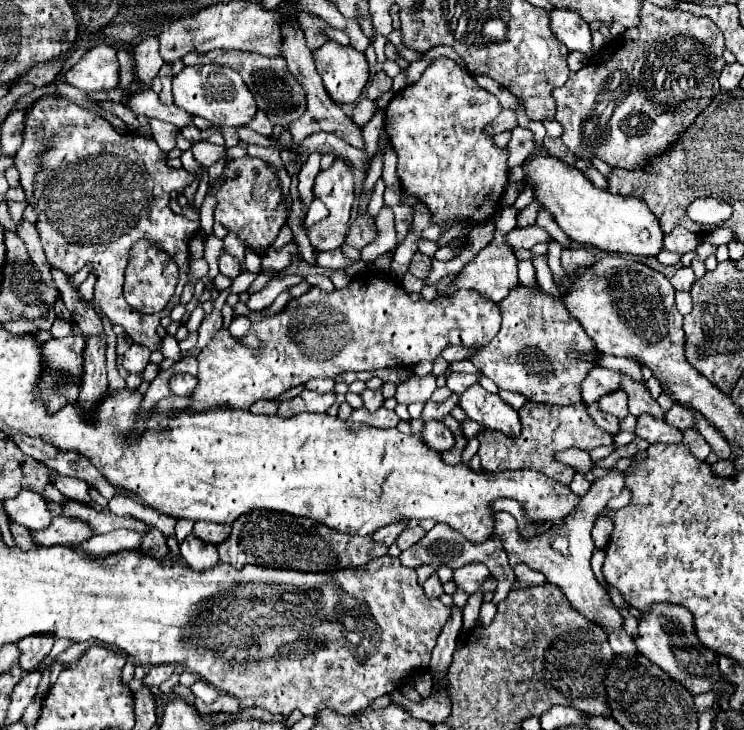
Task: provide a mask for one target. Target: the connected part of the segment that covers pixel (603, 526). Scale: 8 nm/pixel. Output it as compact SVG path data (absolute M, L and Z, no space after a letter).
M599 518L593 527L592 538L598 549L603 549L613 531L613 523L609 518Z

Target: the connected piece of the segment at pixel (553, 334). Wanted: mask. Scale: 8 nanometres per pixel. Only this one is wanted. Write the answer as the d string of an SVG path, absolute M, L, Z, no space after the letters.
M518 283L508 293L508 297L504 297L498 303L498 307L502 313L502 327L500 327L498 335L486 347L480 347L476 353L472 353L468 357L468 361L472 361L500 389L520 393L526 399L532 399L540 405L562 407L562 405L578 403L584 375L588 375L588 371L592 371L592 367L598 365L598 359L602 355L600 351L596 351L596 345L586 335L582 325L568 315L568 311L564 309L564 305L558 297L542 291L538 285L526 287L526 285Z

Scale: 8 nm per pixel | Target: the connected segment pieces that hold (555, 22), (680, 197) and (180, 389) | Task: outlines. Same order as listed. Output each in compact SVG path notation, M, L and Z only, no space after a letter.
M568 9L550 11L550 27L556 37L568 47L568 51L580 51L590 57L592 51L592 31L578 13Z
M678 139L676 145L672 147L672 151L668 151L666 155L658 157L652 161L652 167L648 171L626 171L626 169L612 169L612 175L608 177L608 191L610 193L618 193L624 197L638 197L642 199L648 209L656 215L656 219L660 221L660 227L670 233L674 227L682 225L692 233L706 233L712 231L712 227L694 223L688 215L686 215L686 207L696 199L696 191L692 191L692 187L688 187L688 167L684 167L684 155L688 155L688 147L684 147L684 139Z
M186 373L186 375L184 375L184 381L172 381L172 383L168 383L168 385L170 385L170 391L172 391L174 395L188 397L188 395L194 391L196 383L198 383L198 379Z

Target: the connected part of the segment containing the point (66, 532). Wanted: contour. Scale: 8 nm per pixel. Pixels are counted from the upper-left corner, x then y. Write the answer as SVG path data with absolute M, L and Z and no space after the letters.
M54 517L52 527L44 531L30 531L30 537L36 545L64 545L64 543L82 543L84 539L92 537L92 531L80 519L68 517Z

